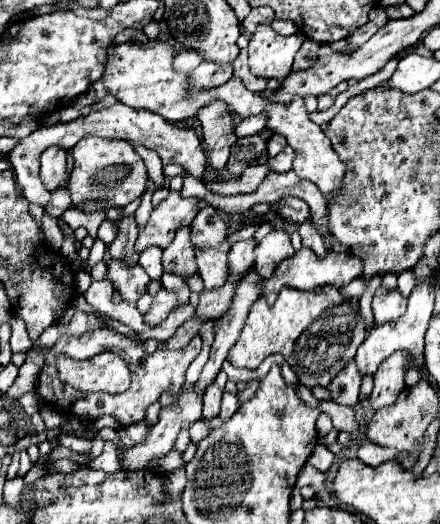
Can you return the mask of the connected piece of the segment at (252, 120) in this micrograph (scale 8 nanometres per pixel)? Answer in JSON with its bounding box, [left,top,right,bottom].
[234,114,267,138]

